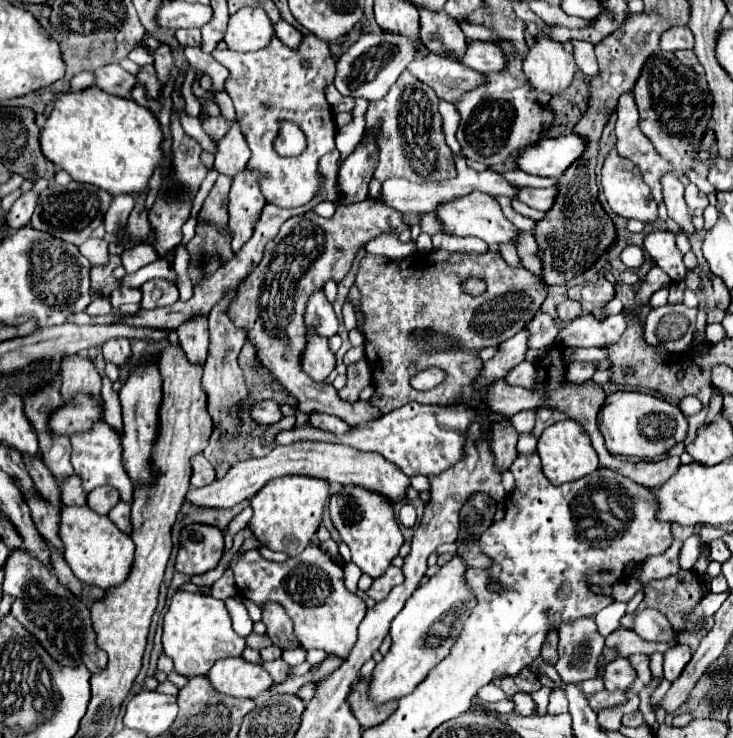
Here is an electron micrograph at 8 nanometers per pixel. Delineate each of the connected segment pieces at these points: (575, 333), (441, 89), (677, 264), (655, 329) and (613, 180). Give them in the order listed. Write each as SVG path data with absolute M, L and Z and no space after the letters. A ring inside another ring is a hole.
M624 312L610 316L606 322L596 322L592 316L582 314L560 330L560 334L556 336L556 344L602 348L606 344L614 344L622 336L624 328L626 328Z
M428 50L426 56L410 62L408 70L424 84L430 84L438 98L444 98L448 102L454 102L454 96L460 96L460 92L476 88L478 84L482 84L484 78L482 74L466 68L464 64L442 58L432 50Z
M668 230L650 232L644 238L644 248L646 248L648 256L656 262L656 266L662 268L674 282L684 280L686 266L682 260L682 252L676 248L672 232L668 232Z
M682 302L652 308L646 316L644 336L650 336L650 346L658 346L658 338L666 338L664 348L668 352L684 352L692 344L696 314L698 308L688 308Z
M612 148L602 166L602 186L610 208L624 216L642 222L654 222L658 218L658 206L650 188L642 180L640 170L628 158L622 158Z

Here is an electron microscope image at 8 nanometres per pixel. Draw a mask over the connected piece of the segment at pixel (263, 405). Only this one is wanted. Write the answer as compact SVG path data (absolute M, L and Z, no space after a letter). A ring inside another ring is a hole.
M258 400L250 406L250 416L256 424L262 424L262 426L268 426L268 424L274 424L282 418L282 412L280 412L280 406L278 402L274 400Z

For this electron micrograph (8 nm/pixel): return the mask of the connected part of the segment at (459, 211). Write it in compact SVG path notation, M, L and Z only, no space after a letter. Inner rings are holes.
M470 192L468 196L454 198L450 202L442 202L436 208L436 220L440 222L440 228L454 236L476 236L484 240L486 244L500 244L500 242L514 242L516 228L514 224L502 214L500 204L484 192Z

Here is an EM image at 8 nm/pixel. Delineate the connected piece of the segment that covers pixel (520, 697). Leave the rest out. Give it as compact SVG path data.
M516 694L516 696L514 696L514 702L516 702L516 708L514 708L514 712L518 712L518 714L524 714L524 716L536 714L536 704L532 702L532 698L530 698L528 694Z

